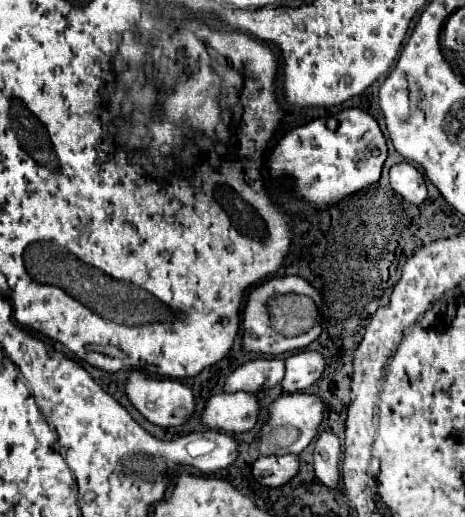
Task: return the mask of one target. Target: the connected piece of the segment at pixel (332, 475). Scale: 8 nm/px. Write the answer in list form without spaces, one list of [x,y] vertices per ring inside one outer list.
[[[321,431],[313,449],[313,469],[317,479],[327,487],[337,487],[339,461],[341,461],[339,439],[329,431]]]

